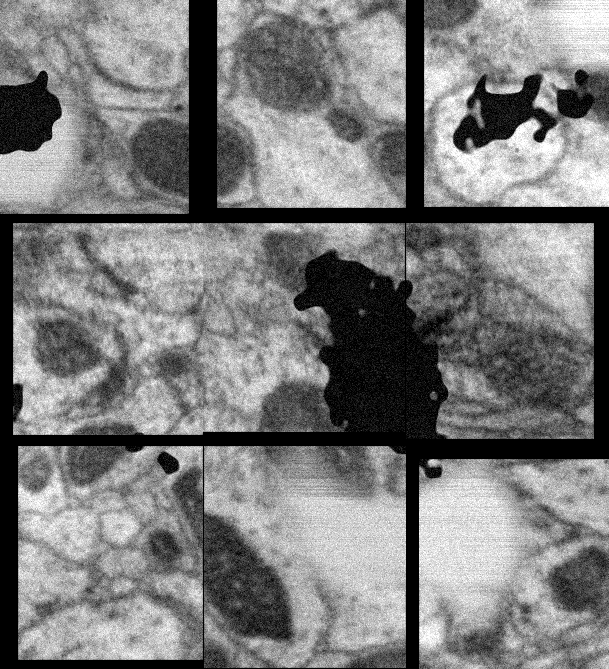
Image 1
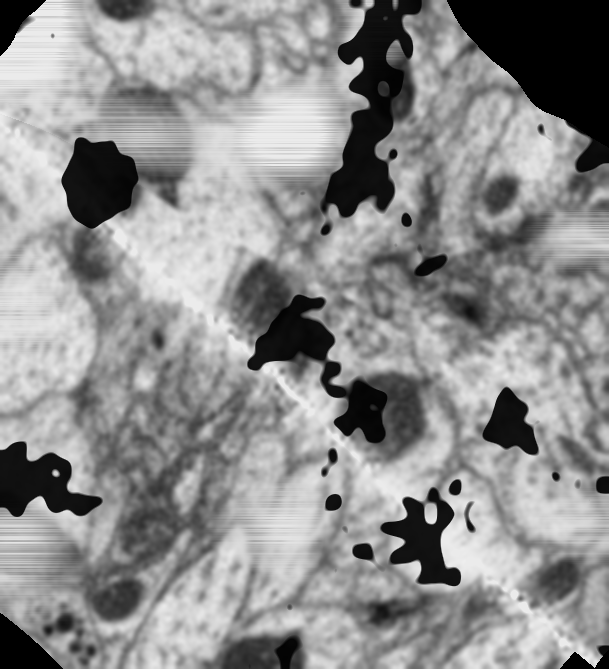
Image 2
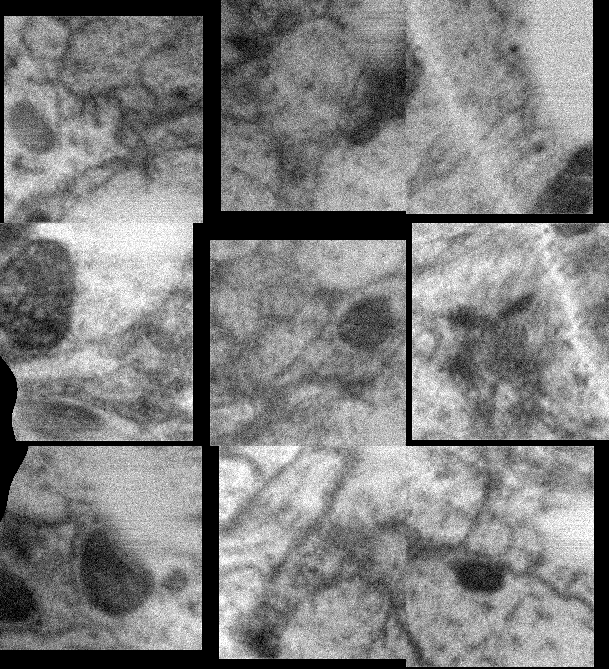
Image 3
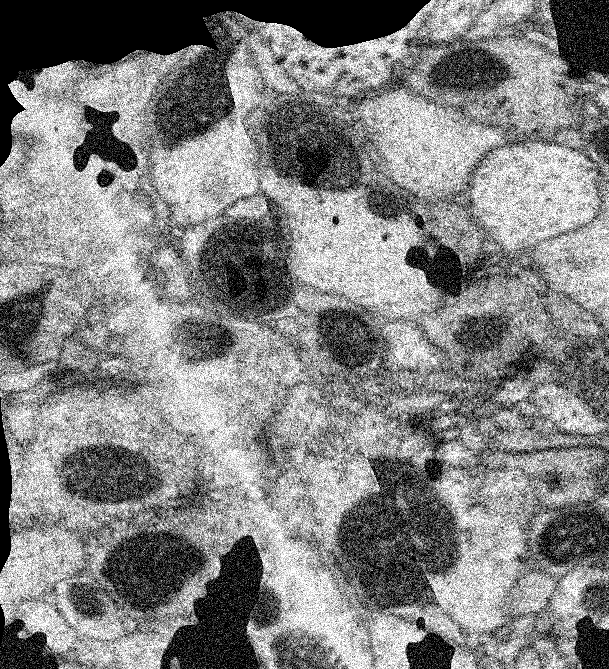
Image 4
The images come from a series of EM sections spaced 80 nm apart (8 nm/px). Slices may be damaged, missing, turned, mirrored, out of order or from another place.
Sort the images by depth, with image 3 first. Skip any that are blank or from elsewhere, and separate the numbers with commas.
3, 2, 1, 4

